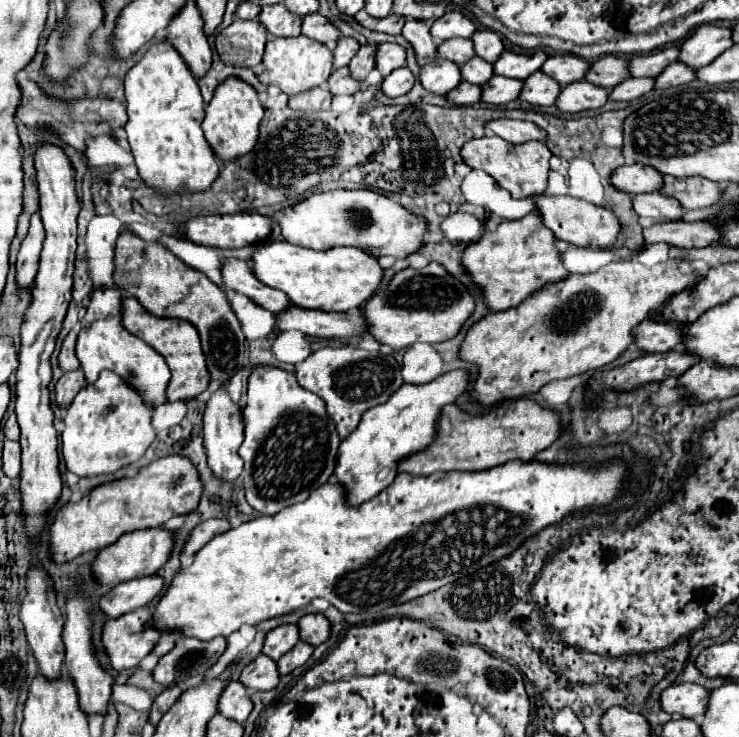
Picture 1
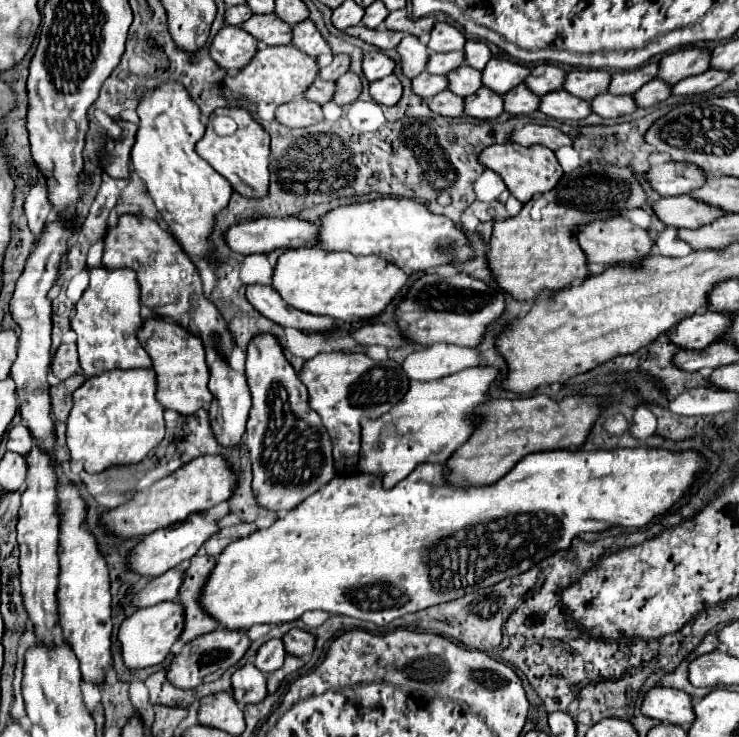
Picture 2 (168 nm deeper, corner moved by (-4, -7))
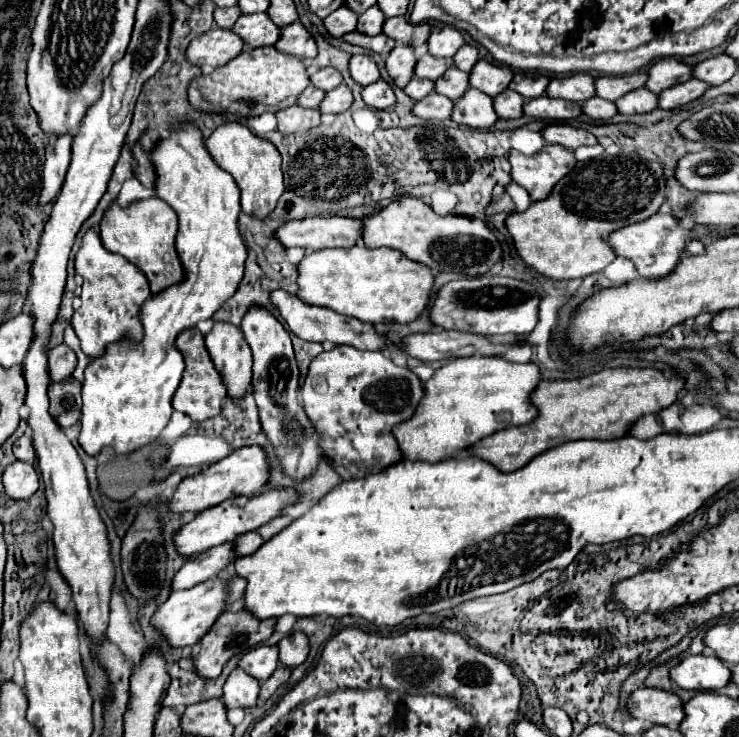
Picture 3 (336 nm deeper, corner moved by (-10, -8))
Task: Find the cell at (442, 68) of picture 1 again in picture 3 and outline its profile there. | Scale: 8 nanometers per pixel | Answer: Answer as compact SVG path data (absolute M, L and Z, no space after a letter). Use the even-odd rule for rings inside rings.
M414 77L406 87L404 87L404 91L406 91L406 95L410 95L414 101L420 101L420 99L424 99L426 95L430 95L432 91L434 91L434 81L430 81L430 79L418 79L418 77Z

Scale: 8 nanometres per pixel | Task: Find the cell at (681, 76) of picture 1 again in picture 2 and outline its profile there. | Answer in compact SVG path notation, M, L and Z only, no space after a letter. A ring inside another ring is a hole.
M654 78L652 82L648 82L646 86L642 86L640 90L636 90L632 94L636 108L650 108L656 106L660 102L664 102L670 96L670 86L658 78Z

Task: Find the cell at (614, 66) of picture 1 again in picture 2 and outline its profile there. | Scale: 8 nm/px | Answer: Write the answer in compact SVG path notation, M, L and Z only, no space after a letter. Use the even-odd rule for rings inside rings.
M572 70L566 74L562 88L590 102L594 96L606 92L608 84L610 84L610 72L606 70Z

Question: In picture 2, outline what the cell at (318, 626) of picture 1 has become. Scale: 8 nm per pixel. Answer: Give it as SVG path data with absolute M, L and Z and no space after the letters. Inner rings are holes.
M292 628L290 632L284 634L282 642L284 642L286 652L288 652L290 656L298 656L298 658L302 658L302 656L310 656L310 654L312 654L316 638L314 638L310 632L306 632L306 630Z

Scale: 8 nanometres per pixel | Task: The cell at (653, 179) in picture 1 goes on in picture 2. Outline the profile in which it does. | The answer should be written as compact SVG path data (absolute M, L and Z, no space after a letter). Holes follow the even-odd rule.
M666 162L660 166L652 166L646 174L646 180L660 196L680 196L700 188L706 182L706 174L702 174L698 166Z

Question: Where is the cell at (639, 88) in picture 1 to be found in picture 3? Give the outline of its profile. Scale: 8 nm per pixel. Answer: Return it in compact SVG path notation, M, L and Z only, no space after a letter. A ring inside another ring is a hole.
M592 97L592 99L584 101L584 105L582 105L582 113L588 115L590 119L598 121L598 119L610 119L610 117L618 115L618 109L616 109L616 103L608 101L608 99ZM590 113L592 113L592 115L590 115Z

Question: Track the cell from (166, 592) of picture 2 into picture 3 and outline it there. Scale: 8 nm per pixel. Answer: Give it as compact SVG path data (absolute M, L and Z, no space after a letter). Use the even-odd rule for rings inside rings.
M224 543L224 545L212 547L210 551L196 555L194 559L188 559L180 567L180 571L174 575L172 591L192 589L194 585L216 577L216 573L220 569L224 569L232 561L232 557L234 557L232 555L232 543Z

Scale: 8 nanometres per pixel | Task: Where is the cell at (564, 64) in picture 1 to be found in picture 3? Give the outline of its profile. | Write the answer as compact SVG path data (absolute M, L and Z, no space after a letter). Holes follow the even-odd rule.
M518 71L510 83L510 89L518 91L520 95L524 95L526 99L536 99L540 95L546 93L548 89L548 83L550 83L550 77L542 75L542 73L522 73Z

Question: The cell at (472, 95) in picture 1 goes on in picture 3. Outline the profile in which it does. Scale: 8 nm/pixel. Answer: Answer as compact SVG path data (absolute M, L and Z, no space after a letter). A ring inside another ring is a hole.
M432 93L426 95L422 101L418 101L414 105L414 115L422 117L422 119L438 119L438 121L446 121L452 115L452 107L454 101L440 95L440 93Z

